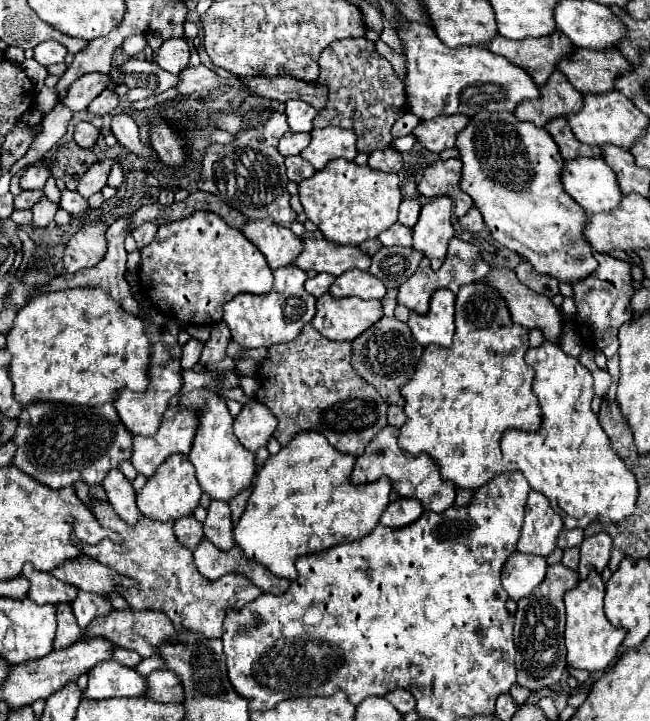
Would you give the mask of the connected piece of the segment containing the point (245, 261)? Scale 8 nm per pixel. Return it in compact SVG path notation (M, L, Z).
M195 211L193 215L159 225L159 231L151 245L141 249L139 279L143 295L169 319L195 325L219 323L223 317L223 305L239 293L267 293L273 287L273 271L269 269L263 253L243 237L239 229L229 227L215 213Z

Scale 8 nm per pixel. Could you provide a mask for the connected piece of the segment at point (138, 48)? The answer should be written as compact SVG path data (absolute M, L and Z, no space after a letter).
M133 35L123 43L121 49L125 51L127 57L133 57L133 55L139 55L145 47L147 47L147 39L143 35Z

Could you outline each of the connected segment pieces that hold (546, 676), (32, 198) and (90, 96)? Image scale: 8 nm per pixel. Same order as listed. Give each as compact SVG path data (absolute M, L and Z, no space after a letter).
M557 563L547 567L543 583L531 595L517 601L515 647L517 647L517 683L521 687L539 691L541 687L555 685L561 679L563 669L567 667L565 647L563 647L563 627L565 627L563 595L577 583L579 583L577 571L571 571L565 565Z
M21 191L21 193L15 197L13 207L15 207L15 209L21 209L21 207L33 207L43 195L45 195L43 191Z
M87 73L79 77L67 91L67 97L63 99L63 105L69 107L73 113L83 111L95 97L101 95L103 89L111 83L111 75L107 73Z

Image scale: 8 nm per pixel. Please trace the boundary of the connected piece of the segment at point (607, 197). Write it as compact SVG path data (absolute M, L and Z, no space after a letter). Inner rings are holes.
M601 159L565 161L561 181L565 191L585 209L587 215L609 213L619 207L623 191L615 171Z

